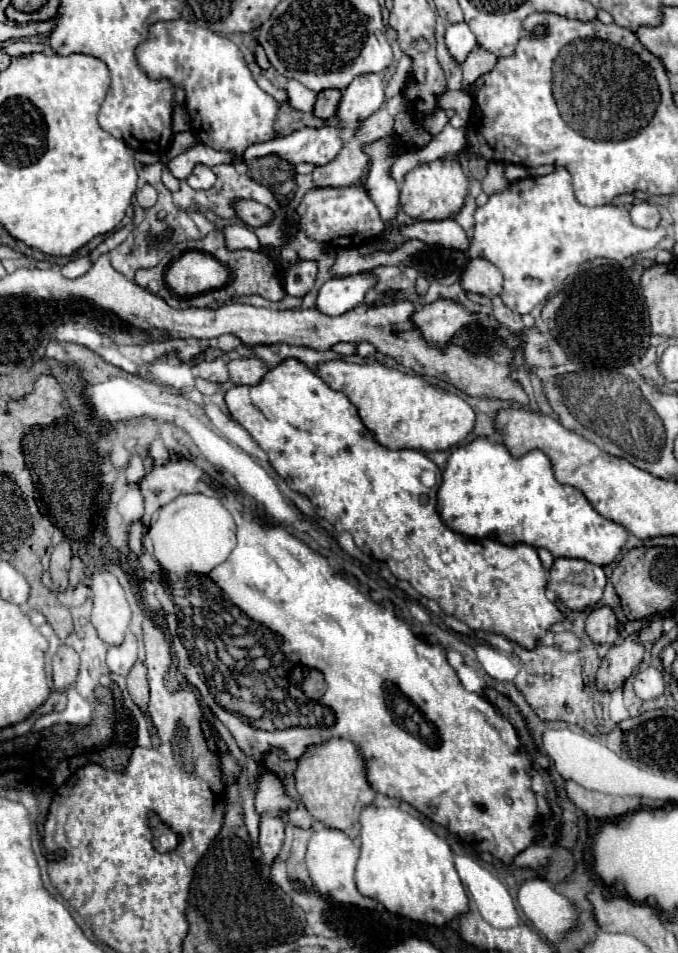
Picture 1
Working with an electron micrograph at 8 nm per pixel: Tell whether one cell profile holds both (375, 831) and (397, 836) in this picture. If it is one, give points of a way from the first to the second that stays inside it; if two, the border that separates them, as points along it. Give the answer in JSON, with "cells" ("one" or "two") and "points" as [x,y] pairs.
{"cells":"one","points":[[386,836]]}

